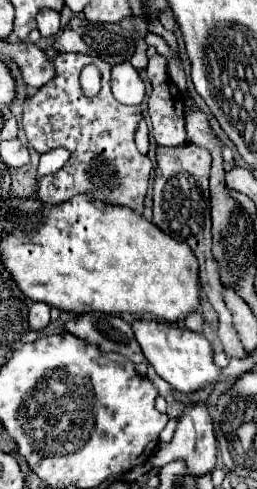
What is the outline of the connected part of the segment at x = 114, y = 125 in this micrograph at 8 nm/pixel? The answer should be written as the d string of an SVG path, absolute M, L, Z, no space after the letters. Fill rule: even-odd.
M67 52L59 54L53 60L53 66L53 80L49 80L25 100L21 126L25 130L27 142L37 152L49 152L61 146L71 152L71 158L59 172L39 180L39 200L45 206L55 206L83 192L91 194L95 200L113 206L129 206L133 212L143 214L143 200L151 174L149 156L139 154L135 148L135 132L143 120L143 108L123 106L113 98L109 88L111 64L103 60L79 52ZM87 62L95 64L103 74L103 88L95 98L85 98L79 86L79 72Z

